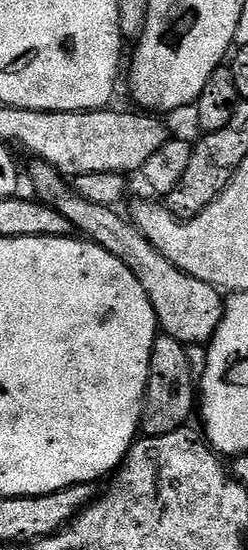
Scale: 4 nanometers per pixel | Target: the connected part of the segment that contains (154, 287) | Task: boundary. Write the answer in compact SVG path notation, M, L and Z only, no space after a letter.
M34 160L33 166L30 167L29 173L27 169L27 181L33 184L36 200L44 201L55 211L59 211L59 215L63 215L63 219L67 219L67 223L71 223L74 230L82 238L88 239L102 245L107 251L111 251L111 255L115 255L115 259L119 259L128 269L135 275L135 279L139 279L139 283L143 287L143 291L147 291L147 299L151 299L151 307L155 307L155 315L157 316L157 324L160 332L164 336L171 339L179 339L186 347L194 347L193 345L204 346L212 341L215 331L219 327L219 323L225 314L225 301L223 300L222 290L215 288L213 285L203 283L203 279L195 279L190 273L185 273L179 267L175 267L166 259L157 248L147 240L147 238L138 231L132 220L123 218L117 214L116 208L108 209L107 207L99 207L99 203L91 203L87 199L83 199L75 192L66 178L61 176L61 172L55 167L51 167L46 161Z

